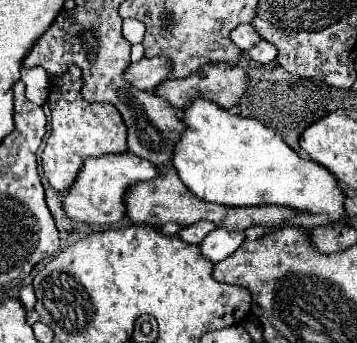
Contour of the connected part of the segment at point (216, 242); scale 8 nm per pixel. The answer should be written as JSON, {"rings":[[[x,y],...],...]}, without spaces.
{"rings":[[[218,227],[210,233],[210,237],[206,237],[200,243],[200,249],[206,259],[210,259],[212,263],[218,263],[218,261],[230,257],[244,243],[244,239],[246,237],[240,231],[226,231],[226,229]]]}

